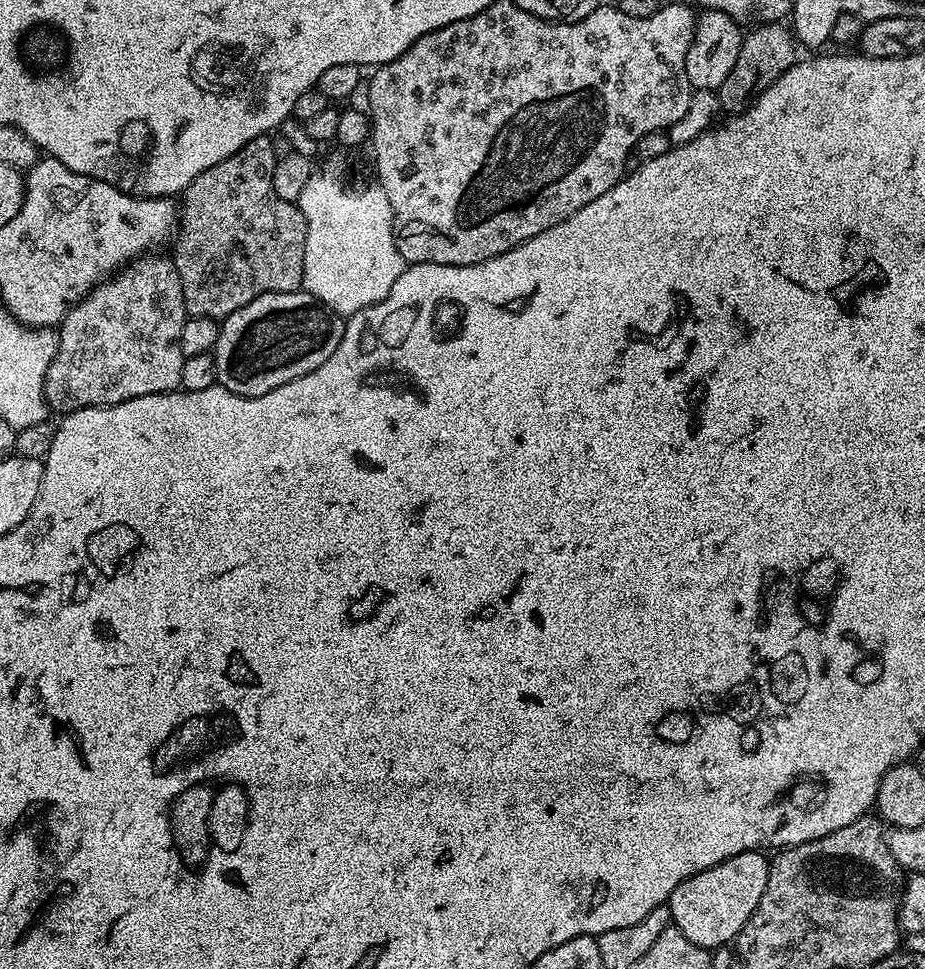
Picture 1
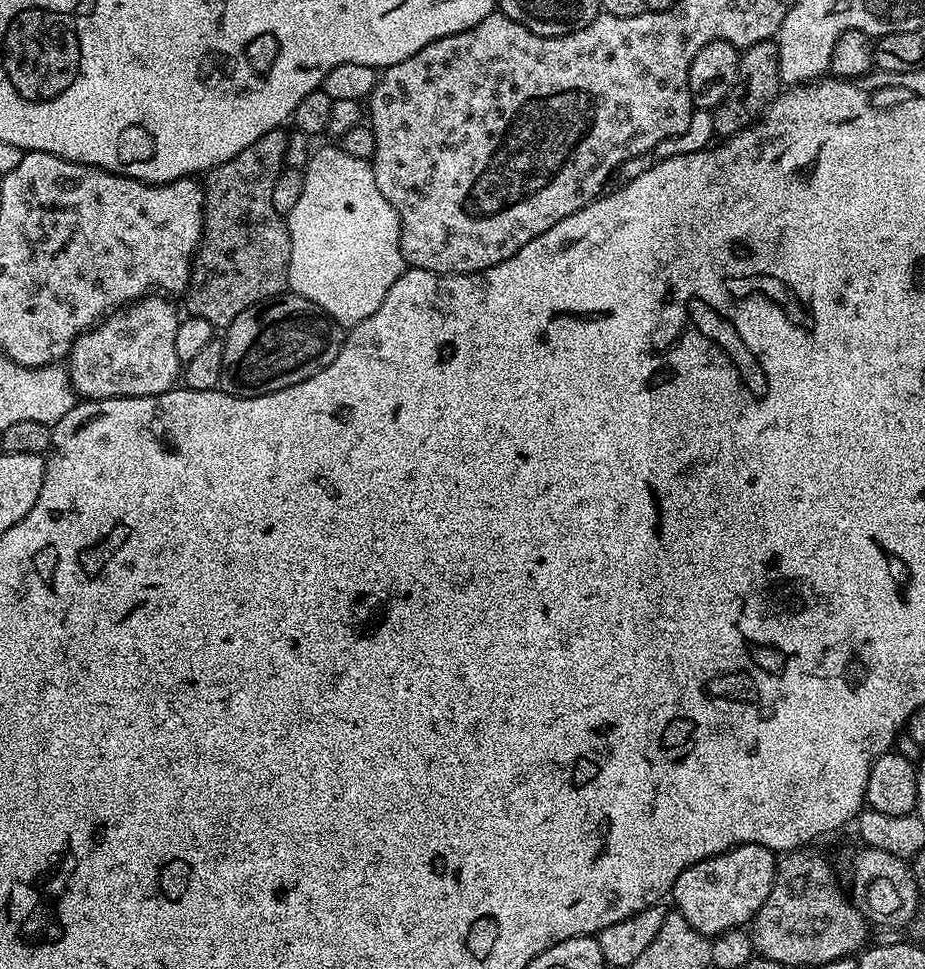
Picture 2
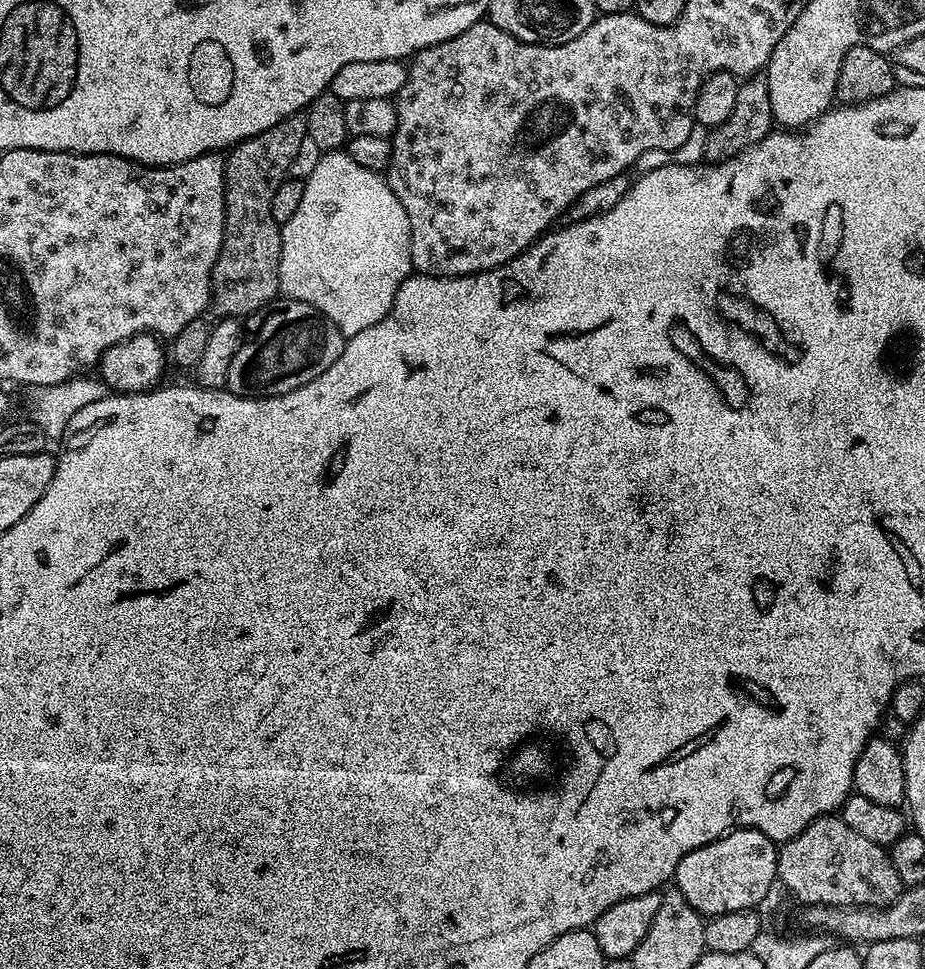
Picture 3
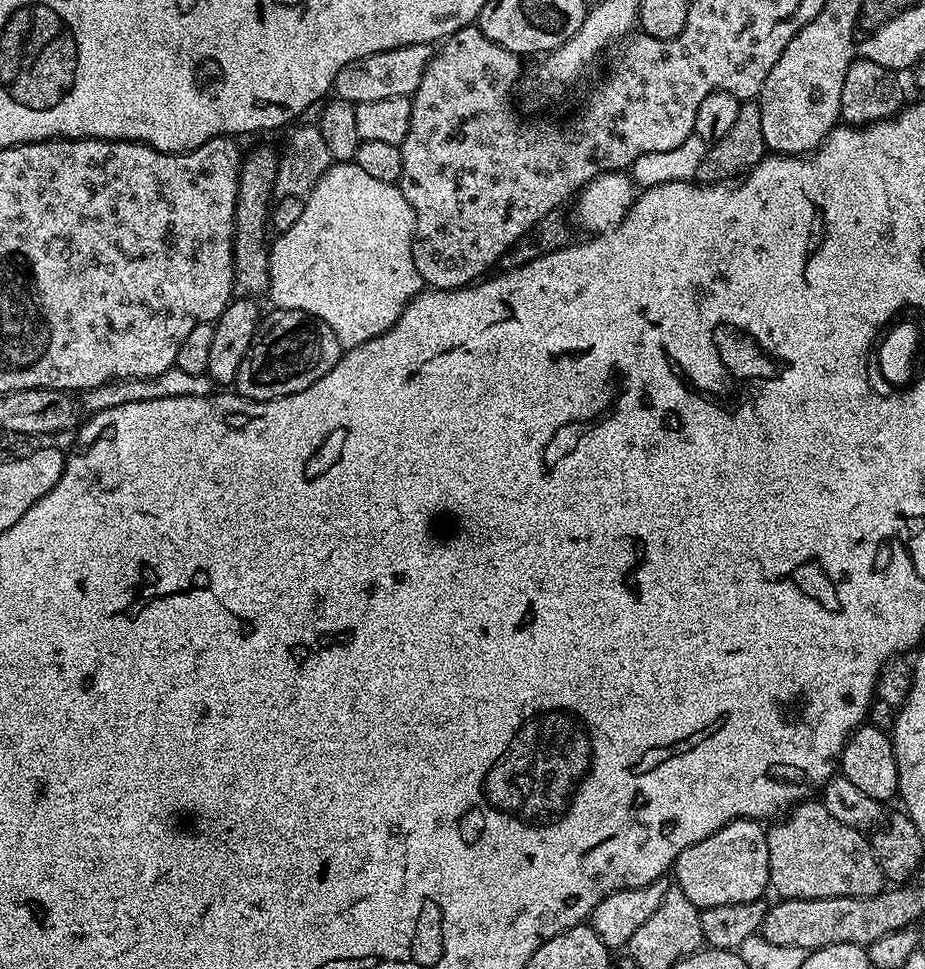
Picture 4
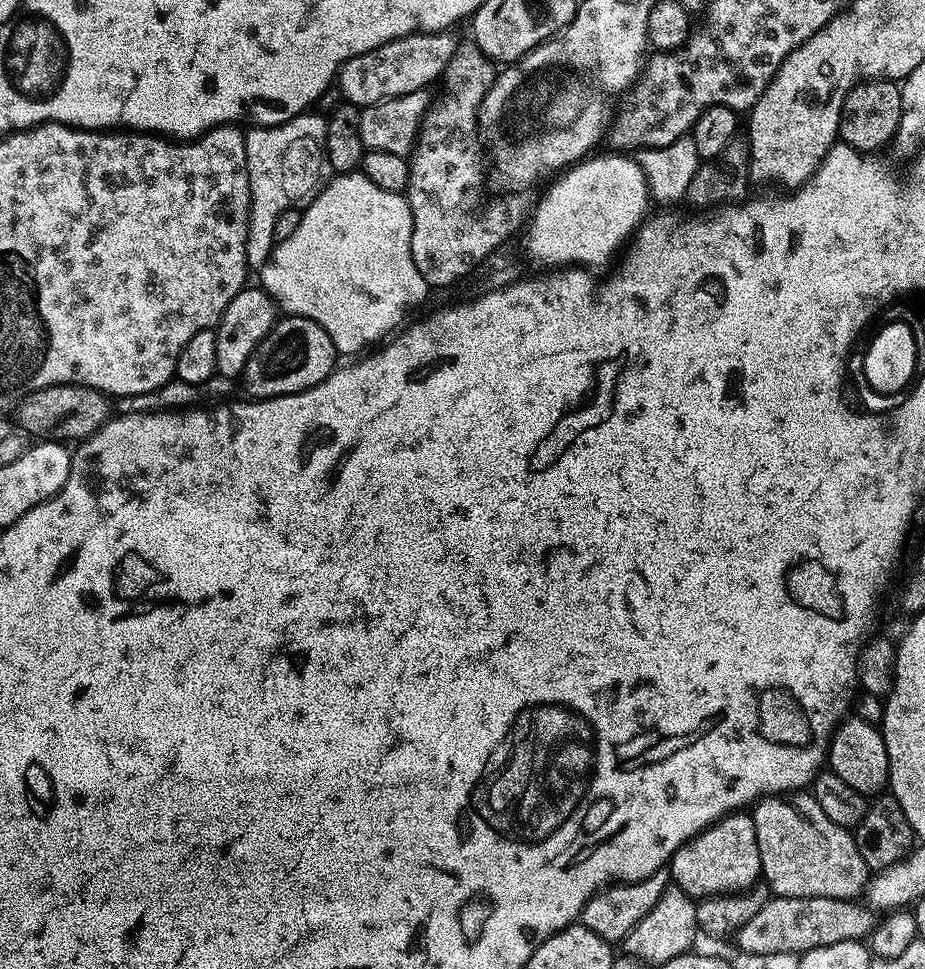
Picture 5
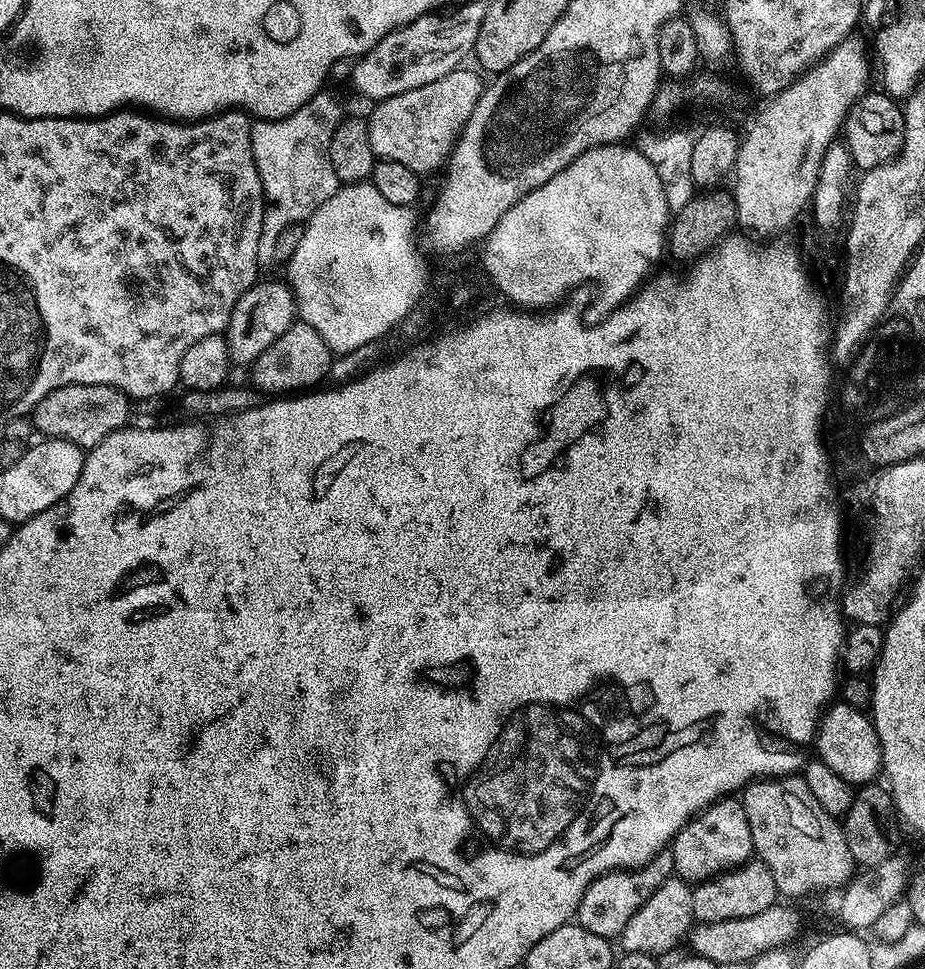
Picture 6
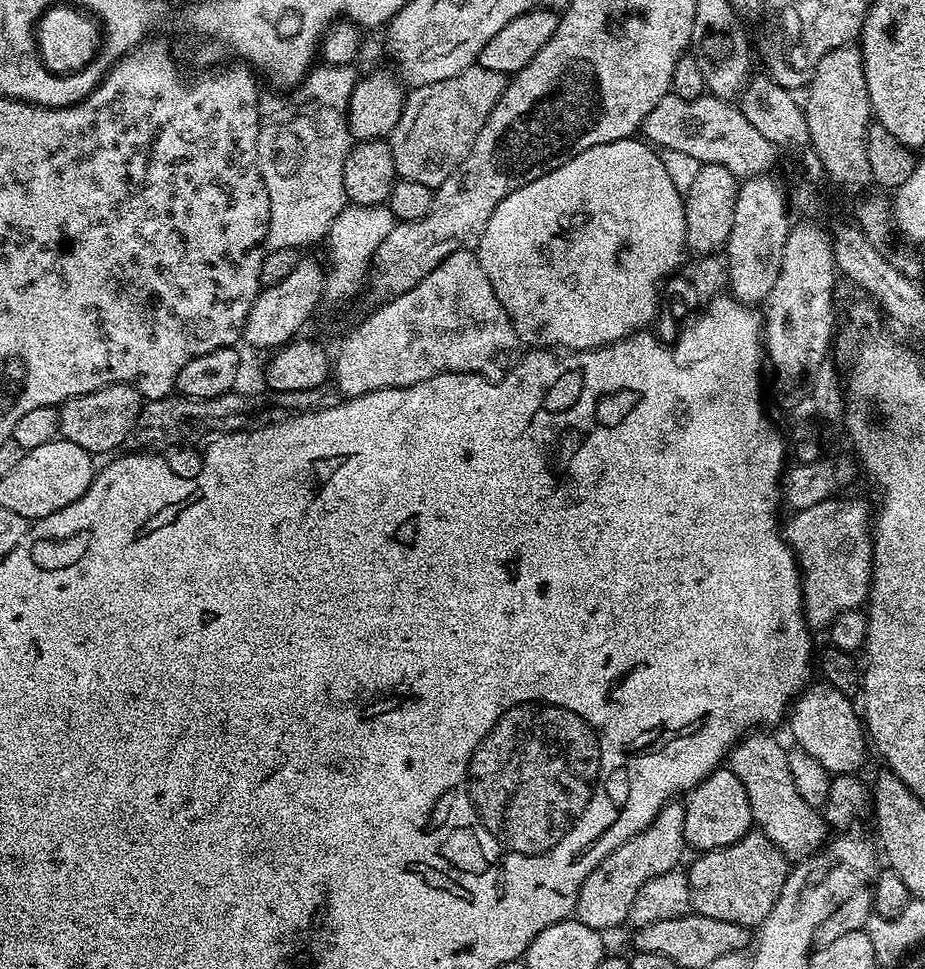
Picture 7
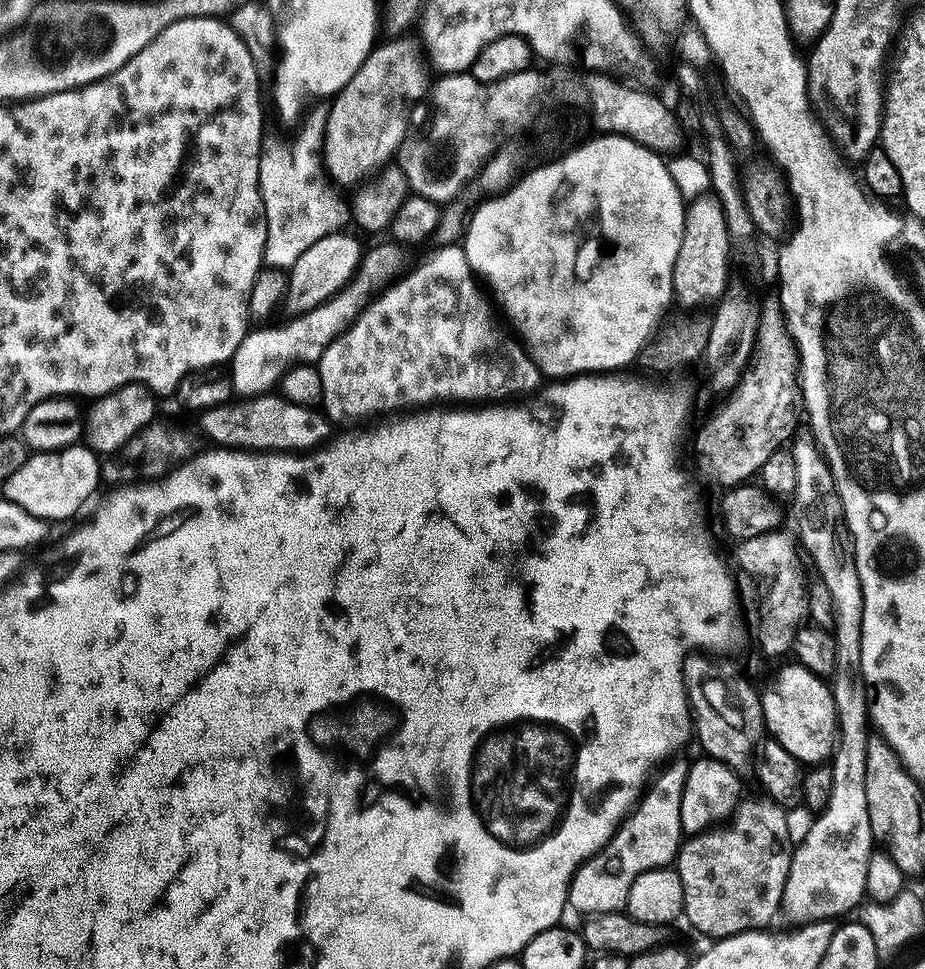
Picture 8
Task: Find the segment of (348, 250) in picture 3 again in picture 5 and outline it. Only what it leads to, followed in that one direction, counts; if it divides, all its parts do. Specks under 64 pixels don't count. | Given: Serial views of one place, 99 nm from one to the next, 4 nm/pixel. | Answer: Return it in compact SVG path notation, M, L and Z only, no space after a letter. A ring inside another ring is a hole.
M360 170L336 174L329 179L314 202L300 212L298 230L273 247L268 260L258 269L258 276L264 291L287 315L318 322L318 326L330 334L330 342L334 342L341 357L355 357L360 354L355 352L362 351L367 344L391 337L409 319L408 311L418 307L430 293L429 284L418 274L418 266L414 266L412 211L407 199L374 186Z

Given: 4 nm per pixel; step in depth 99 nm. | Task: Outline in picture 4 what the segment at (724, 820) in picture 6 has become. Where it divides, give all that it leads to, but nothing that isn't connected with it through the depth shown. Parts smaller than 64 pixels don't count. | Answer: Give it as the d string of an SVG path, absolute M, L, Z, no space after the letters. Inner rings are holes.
M732 820L710 838L686 846L674 865L675 883L701 910L754 902L769 891L770 846L765 825L759 820Z

